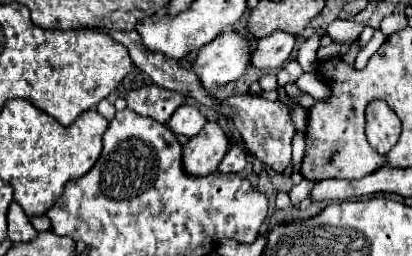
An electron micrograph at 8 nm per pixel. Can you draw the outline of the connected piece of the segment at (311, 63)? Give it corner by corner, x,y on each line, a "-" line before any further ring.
320,32
312,34
310,38
306,38
306,42
298,50
296,60
300,62
300,66
304,68
304,72
314,72
316,70
316,50
320,46
320,38
322,38

